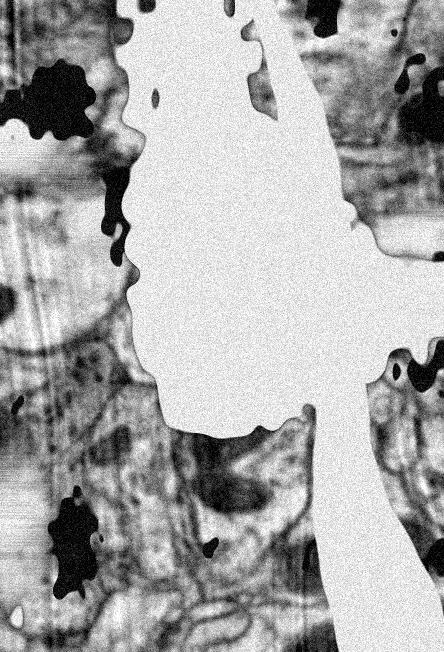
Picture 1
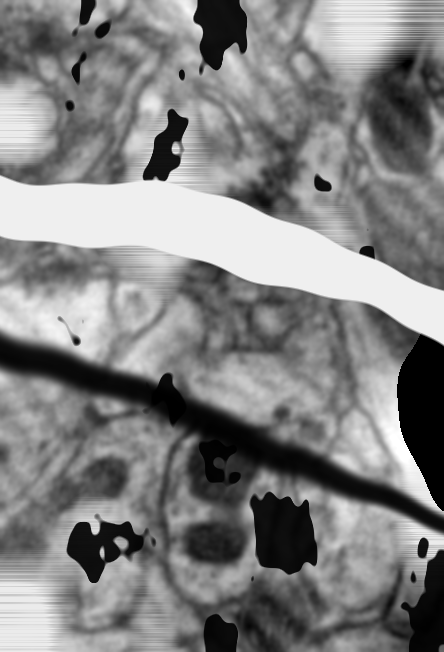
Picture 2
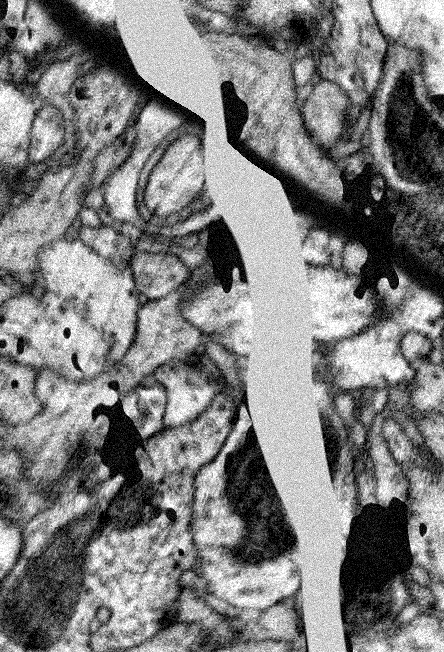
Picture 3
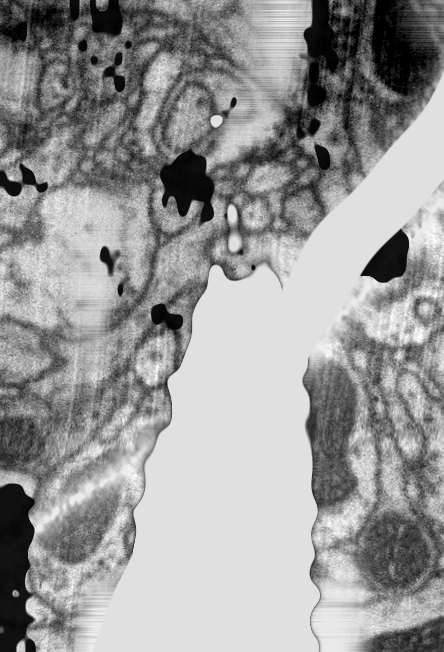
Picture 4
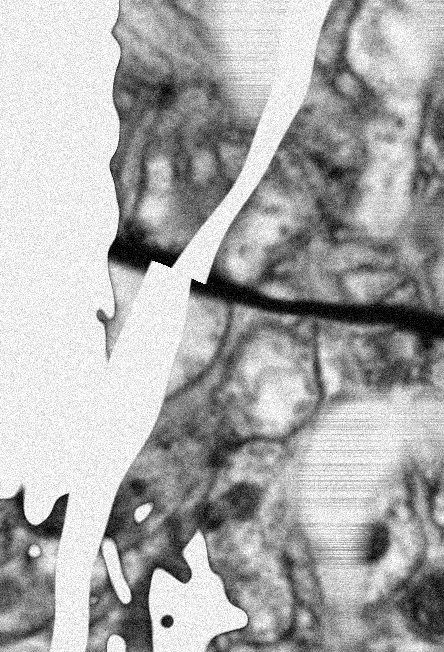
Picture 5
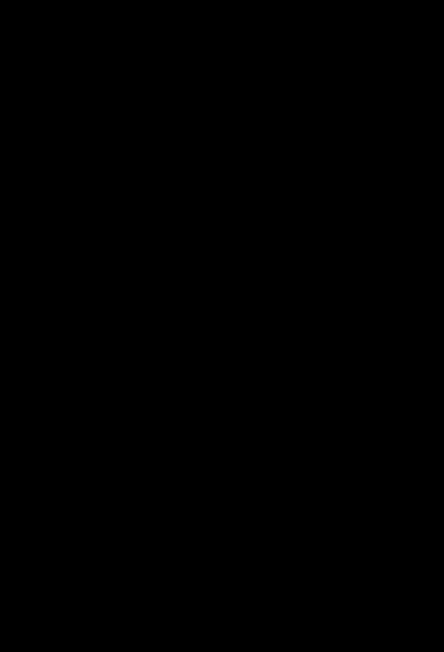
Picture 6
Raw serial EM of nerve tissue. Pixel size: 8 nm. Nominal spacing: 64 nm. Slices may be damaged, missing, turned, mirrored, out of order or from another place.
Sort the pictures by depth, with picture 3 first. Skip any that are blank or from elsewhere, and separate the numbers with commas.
3, 4, 2, 5, 1

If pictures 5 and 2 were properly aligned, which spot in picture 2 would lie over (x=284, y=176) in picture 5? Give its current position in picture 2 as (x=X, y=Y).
(x=237, y=139)

